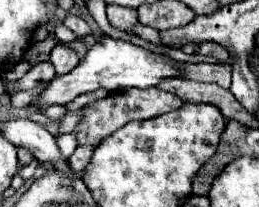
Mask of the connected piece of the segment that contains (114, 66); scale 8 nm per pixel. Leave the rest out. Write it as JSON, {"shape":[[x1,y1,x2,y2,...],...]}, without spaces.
{"shape":[[103,36,99,42,95,42,89,48,89,52,79,62,79,66,69,74,57,76,49,84,49,88,39,98,35,98,31,108,47,108,51,104,67,104,73,98,77,98,79,94,93,92,97,88,105,88,109,92,123,90,123,88,151,88,151,86,157,86,161,80,167,80,167,78,183,78,181,74,183,74,183,68,177,62,173,66,173,62,167,56,157,58,157,54,149,54,149,50,139,48,131,42]]}

